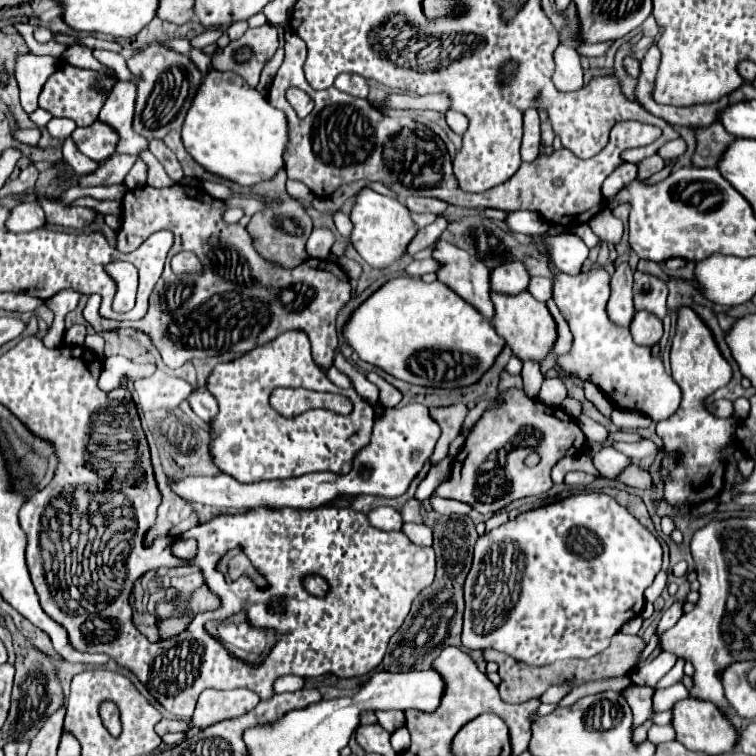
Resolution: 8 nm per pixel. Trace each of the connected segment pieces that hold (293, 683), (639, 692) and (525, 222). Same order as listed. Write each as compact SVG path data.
M284 675L274 681L274 693L286 693L286 691L292 693L292 691L300 691L302 687L304 687L304 679L296 675Z
M632 685L628 689L622 691L622 695L626 697L626 701L630 703L630 709L632 709L632 715L634 715L634 723L632 723L632 729L634 727L640 727L636 723L640 723L648 711L652 709L652 695L654 691L650 687L640 687L640 685Z
M512 213L506 219L506 225L514 231L514 233L524 233L524 235L542 235L548 231L550 225L546 225L546 221L542 221L538 217L538 213Z

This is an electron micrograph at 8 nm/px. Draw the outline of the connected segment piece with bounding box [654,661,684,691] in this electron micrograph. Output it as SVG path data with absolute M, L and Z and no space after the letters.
M676 661L676 665L672 667L672 671L668 671L668 673L656 683L654 691L658 691L658 689L666 689L666 687L670 687L670 685L674 685L674 683L680 683L682 677L684 677L682 669L684 669L684 661Z

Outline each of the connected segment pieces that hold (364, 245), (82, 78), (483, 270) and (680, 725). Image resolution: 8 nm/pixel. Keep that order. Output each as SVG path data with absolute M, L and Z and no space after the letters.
M362 189L356 195L356 201L350 211L350 221L354 225L350 233L350 243L372 267L388 267L396 259L400 259L410 239L414 239L418 231L418 225L410 219L410 211L398 199L384 197L372 189Z
M62 63L62 69L58 69L56 73L52 73L50 79L46 81L46 85L44 85L42 93L40 93L40 107L46 109L48 113L52 113L54 117L68 117L78 127L86 127L86 125L94 123L98 119L100 109L104 105L104 99L108 97L104 93L94 93L92 85L94 85L96 79L100 79L102 85L110 91L116 77L108 77L104 73L86 71L86 69L78 69L78 67L72 67L68 63Z
M438 239L434 247L436 249L432 257L440 263L440 269L436 271L438 281L448 285L464 301L474 305L484 317L492 317L494 307L490 301L488 267L470 253L466 253L464 249L458 249L456 245L444 239Z
M694 697L682 699L672 705L672 727L676 731L676 741L680 741L686 749L720 755L732 751L736 745L736 729L732 727L732 723L716 709L716 705Z

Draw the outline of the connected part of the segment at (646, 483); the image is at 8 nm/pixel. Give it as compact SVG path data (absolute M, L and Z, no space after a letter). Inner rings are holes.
M630 463L618 477L616 477L620 483L624 483L626 487L634 487L634 489L640 489L640 487L652 487L652 479L648 475L646 469Z

